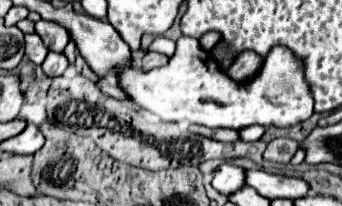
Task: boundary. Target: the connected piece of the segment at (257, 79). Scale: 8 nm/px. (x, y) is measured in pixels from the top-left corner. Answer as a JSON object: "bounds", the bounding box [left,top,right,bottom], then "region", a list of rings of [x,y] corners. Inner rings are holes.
{"bounds":[120,36,314,130],"region":[[[182,36],[180,40],[176,41],[176,51],[166,66],[150,70],[150,72],[128,68],[120,74],[120,88],[134,100],[134,104],[138,108],[152,112],[154,116],[158,116],[164,122],[186,120],[190,124],[202,124],[208,128],[236,128],[236,130],[240,130],[240,128],[252,126],[252,124],[286,128],[286,126],[296,126],[314,114],[314,98],[310,92],[308,80],[304,76],[304,62],[300,62],[300,58],[296,58],[292,54],[292,50],[286,46],[274,46],[268,52],[268,56],[264,58],[262,70],[252,80],[236,82],[236,80],[228,78],[228,74],[224,74],[218,68],[214,56],[210,52],[202,50],[196,38]]]}

